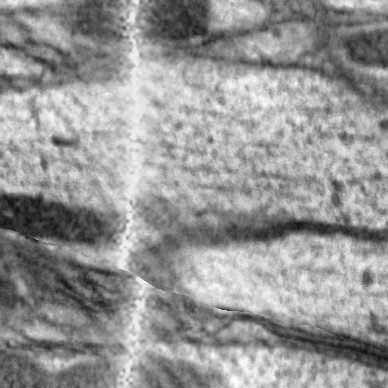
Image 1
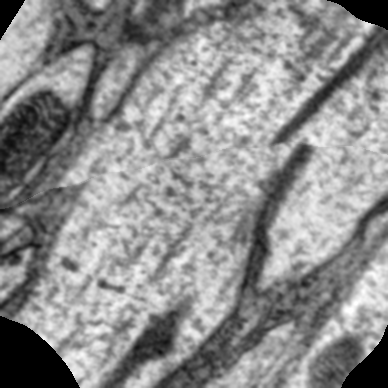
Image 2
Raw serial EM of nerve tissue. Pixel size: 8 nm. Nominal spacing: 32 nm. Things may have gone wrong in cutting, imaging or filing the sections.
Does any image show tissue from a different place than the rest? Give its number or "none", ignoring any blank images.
none

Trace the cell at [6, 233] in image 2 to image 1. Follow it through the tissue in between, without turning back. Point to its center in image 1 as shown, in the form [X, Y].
[52, 27]

